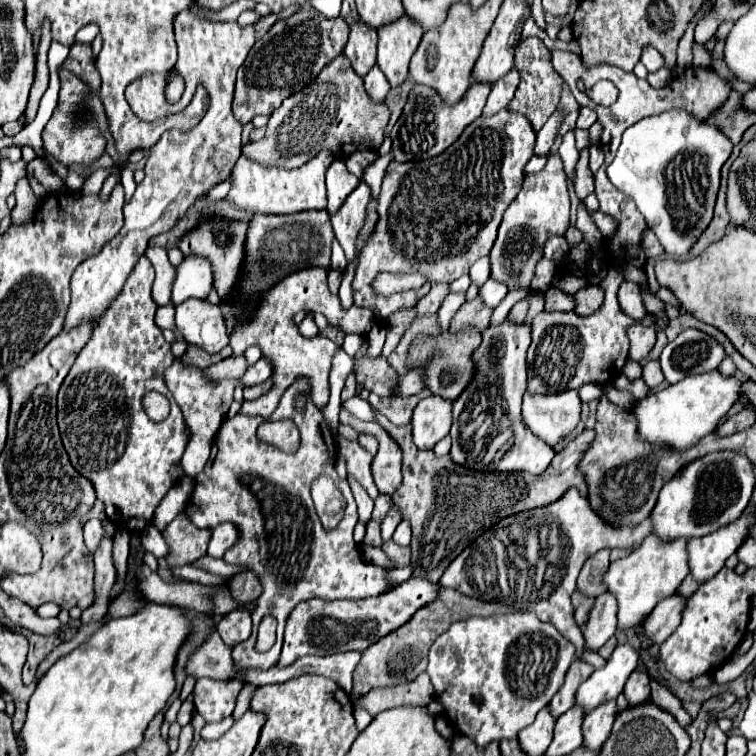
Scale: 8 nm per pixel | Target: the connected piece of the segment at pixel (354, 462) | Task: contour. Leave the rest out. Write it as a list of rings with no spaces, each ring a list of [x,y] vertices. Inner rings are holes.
[[[339,439],[339,453],[347,459],[347,471],[353,475],[369,493],[371,499],[379,495],[373,475],[371,475],[371,461],[373,457],[359,445],[359,441],[349,441],[349,439]]]

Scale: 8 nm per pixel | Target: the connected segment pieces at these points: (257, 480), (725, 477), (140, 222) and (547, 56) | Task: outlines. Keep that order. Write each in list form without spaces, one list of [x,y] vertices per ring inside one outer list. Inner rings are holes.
[[[305,379],[295,381],[283,393],[275,413],[271,417],[267,417],[269,421],[273,421],[273,419],[293,419],[295,421],[299,435],[301,435],[301,443],[299,443],[299,449],[295,453],[291,453],[291,455],[281,453],[281,449],[257,439],[255,431],[257,431],[257,425],[265,423],[263,417],[251,417],[251,415],[243,415],[243,413],[237,413],[235,417],[227,417],[223,421],[223,425],[219,427],[219,431],[215,433],[211,457],[209,457],[205,469],[197,475],[197,481],[195,481],[195,487],[191,493],[191,503],[185,507],[185,511],[191,513],[189,519],[195,527],[213,527],[219,523],[233,523],[239,531],[239,539],[233,547],[227,549],[223,559],[225,559],[225,563],[233,563],[233,565],[247,565],[251,571],[255,571],[259,575],[259,579],[263,583],[263,595],[257,599],[257,609],[253,611],[253,633],[247,641],[233,647],[235,665],[245,667],[245,669],[269,669],[269,667],[277,665],[281,645],[283,645],[285,619],[289,617],[289,613],[293,611],[293,607],[297,603],[313,599],[313,597],[321,597],[321,599],[363,599],[363,597],[371,597],[371,595],[381,595],[381,593],[391,589],[385,569],[379,565],[373,565],[373,563],[365,563],[361,559],[359,551],[355,549],[355,541],[351,537],[351,533],[353,533],[351,527],[355,527],[355,523],[357,523],[357,505],[355,505],[355,499],[351,495],[347,479],[341,479],[335,470],[338,448],[334,434],[331,432],[329,435],[329,427],[325,425],[321,411],[311,403],[311,399],[305,401],[303,411],[295,409],[297,395],[301,391],[307,391],[307,389],[309,389],[309,385]],[[323,473],[329,475],[337,483],[337,487],[343,491],[345,501],[347,501],[345,517],[343,517],[341,525],[333,531],[325,531],[321,527],[319,517],[313,509],[311,493],[309,493],[313,479],[317,479]],[[265,615],[273,615],[277,619],[277,641],[269,651],[259,653],[255,649],[257,627]]]
[[[737,451],[709,453],[683,467],[671,483],[665,483],[651,513],[653,533],[667,541],[677,537],[705,537],[733,523],[745,511],[753,489],[755,473],[745,455],[739,455]]]
[[[183,11],[175,17],[175,41],[179,49],[179,63],[175,71],[185,81],[185,91],[177,103],[165,103],[165,73],[147,73],[135,83],[127,85],[127,103],[131,111],[139,117],[163,117],[181,111],[193,97],[195,87],[203,83],[209,91],[211,105],[203,119],[189,131],[171,129],[161,135],[153,145],[151,155],[145,163],[145,179],[137,185],[137,191],[129,205],[125,205],[125,225],[113,237],[101,253],[85,259],[73,273],[71,279],[71,305],[65,319],[65,329],[73,329],[79,321],[91,321],[97,325],[99,315],[111,305],[125,285],[135,263],[147,249],[147,241],[159,233],[169,231],[181,211],[185,213],[189,205],[209,191],[213,185],[225,181],[231,175],[237,159],[241,157],[241,123],[231,113],[233,89],[237,69],[247,59],[255,43],[255,27],[241,27],[237,21],[211,21],[193,11]]]
[[[535,37],[521,39],[521,43],[515,49],[515,67],[521,73],[521,83],[519,83],[517,91],[515,91],[513,101],[509,103],[509,111],[525,115],[531,121],[533,131],[539,133],[539,129],[547,123],[547,119],[557,109],[563,79],[559,77],[559,73],[551,65],[551,53],[549,53],[549,49],[539,39],[535,39]]]

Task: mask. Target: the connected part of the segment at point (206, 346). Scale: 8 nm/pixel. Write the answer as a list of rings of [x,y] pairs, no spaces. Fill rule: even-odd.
[[[187,299],[177,305],[175,313],[177,333],[191,345],[201,347],[207,353],[219,353],[229,345],[227,325],[219,307],[209,301]]]

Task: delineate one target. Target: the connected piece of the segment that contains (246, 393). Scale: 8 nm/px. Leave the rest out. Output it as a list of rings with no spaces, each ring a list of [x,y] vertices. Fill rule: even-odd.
[[[271,379],[265,381],[265,383],[261,383],[261,385],[245,387],[245,389],[243,389],[243,397],[245,397],[245,401],[255,401],[255,399],[259,399],[261,395],[265,395],[269,389],[271,389]]]

